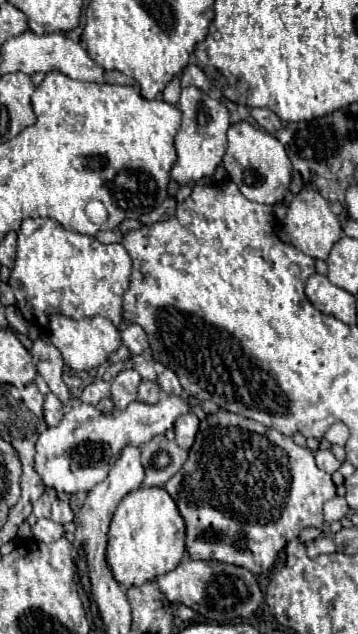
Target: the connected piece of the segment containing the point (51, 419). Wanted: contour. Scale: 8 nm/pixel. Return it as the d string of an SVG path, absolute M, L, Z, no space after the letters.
M51 392L45 396L43 414L45 414L47 426L57 426L57 422L61 422L61 418L63 418L63 404L61 404L59 398L57 398L55 394L51 394Z

